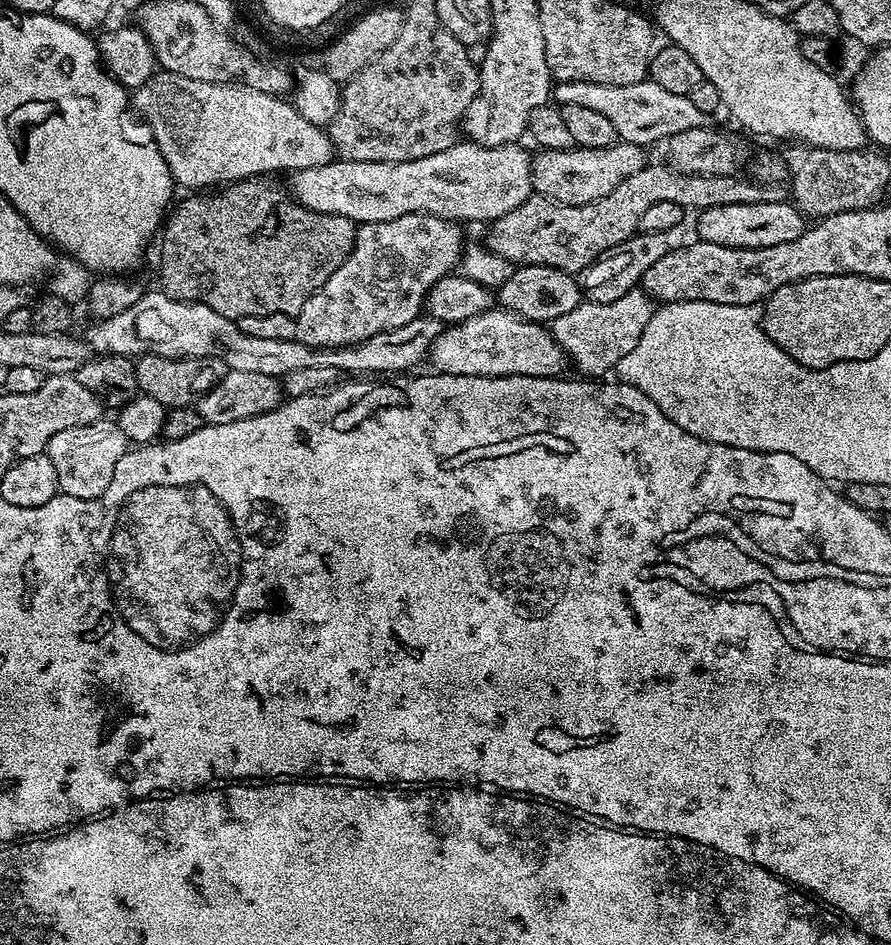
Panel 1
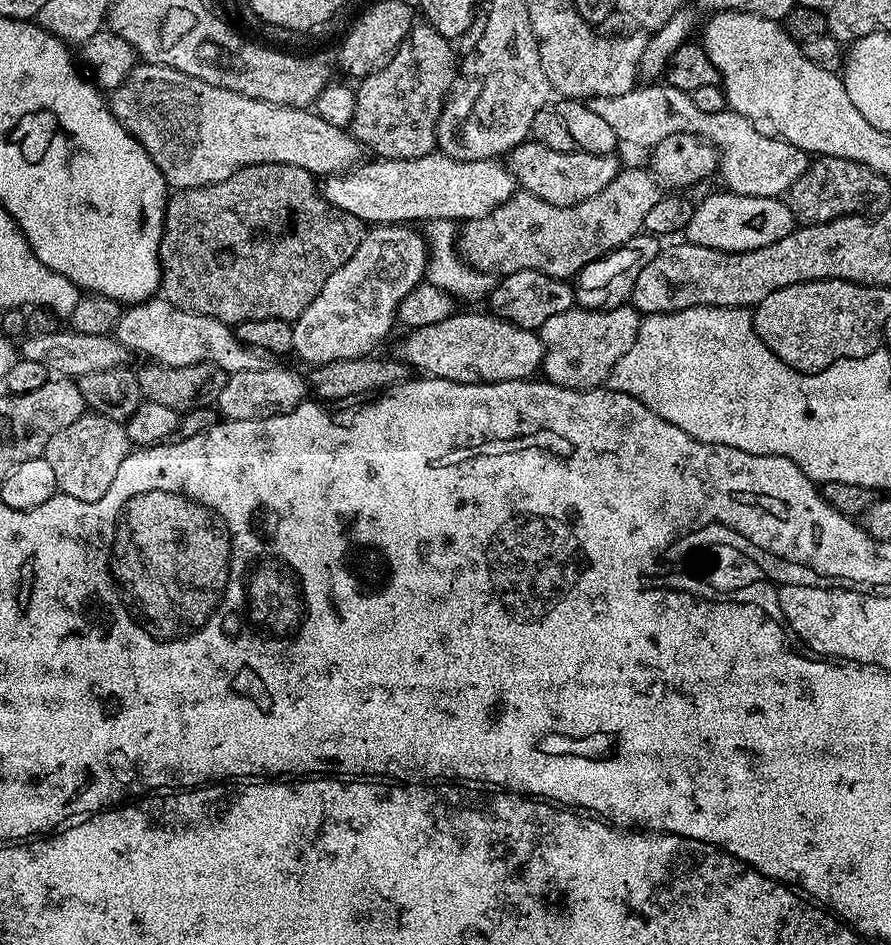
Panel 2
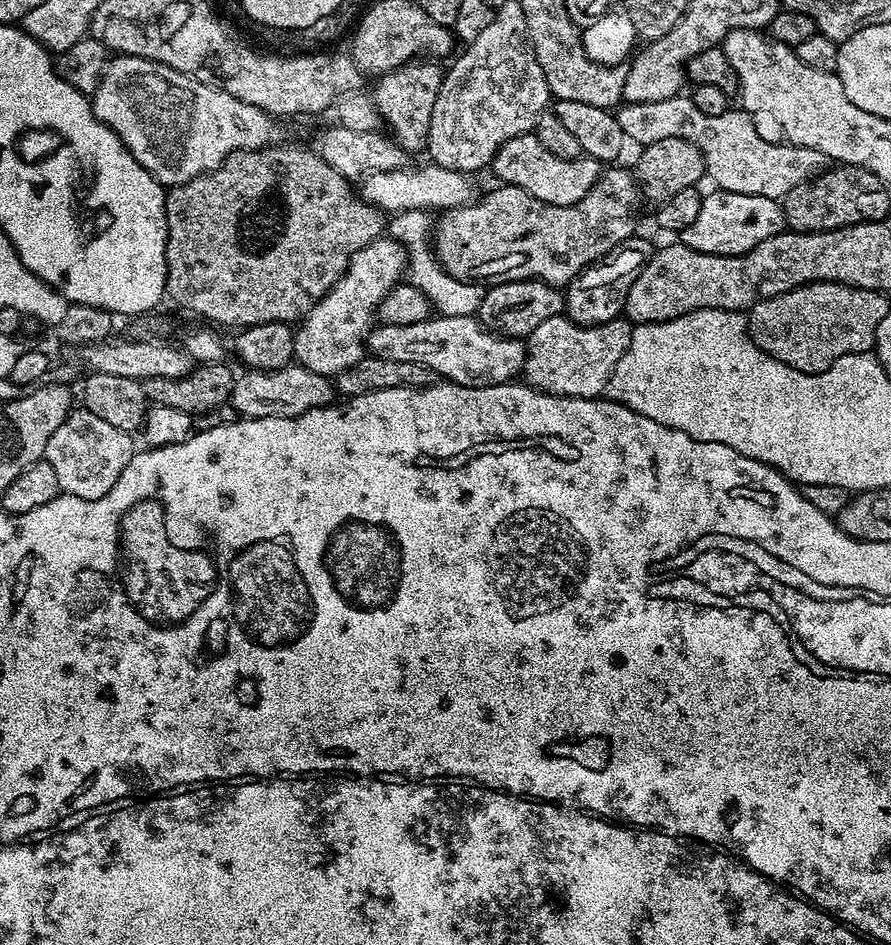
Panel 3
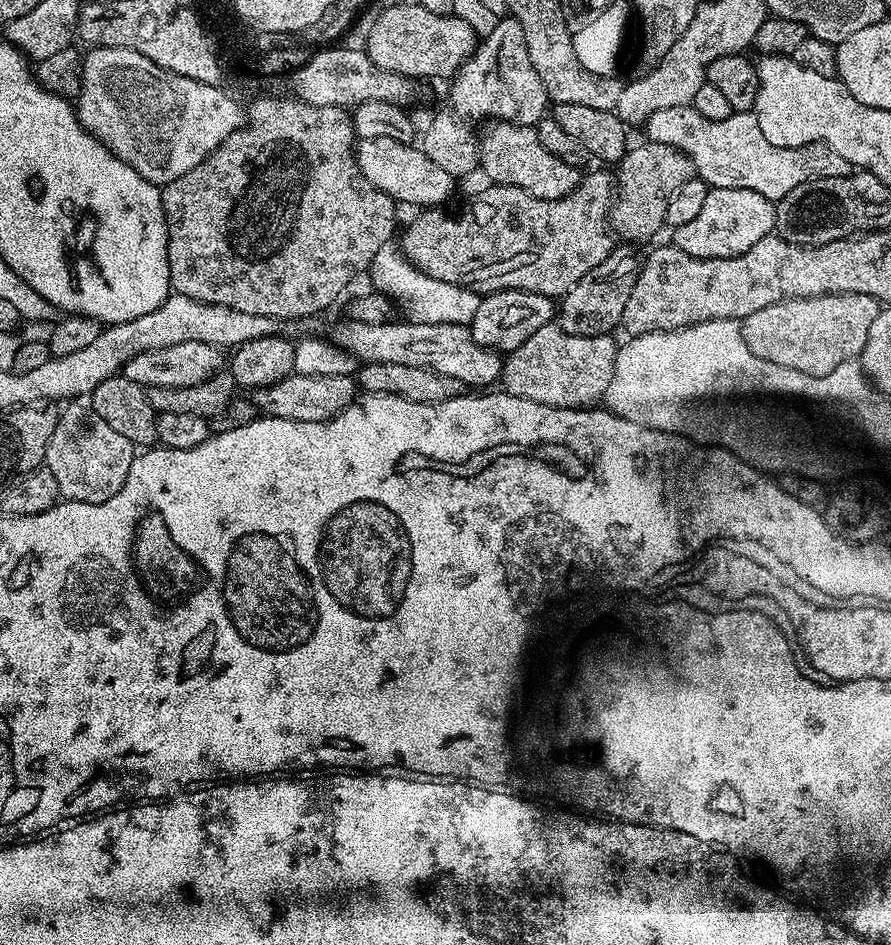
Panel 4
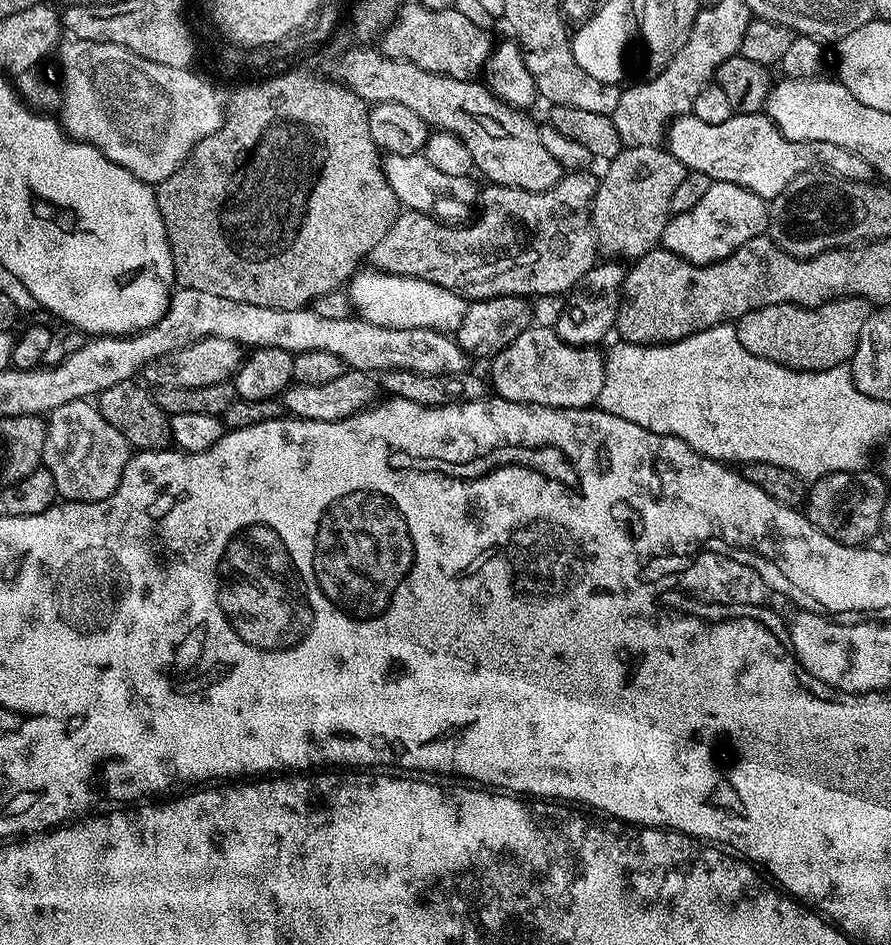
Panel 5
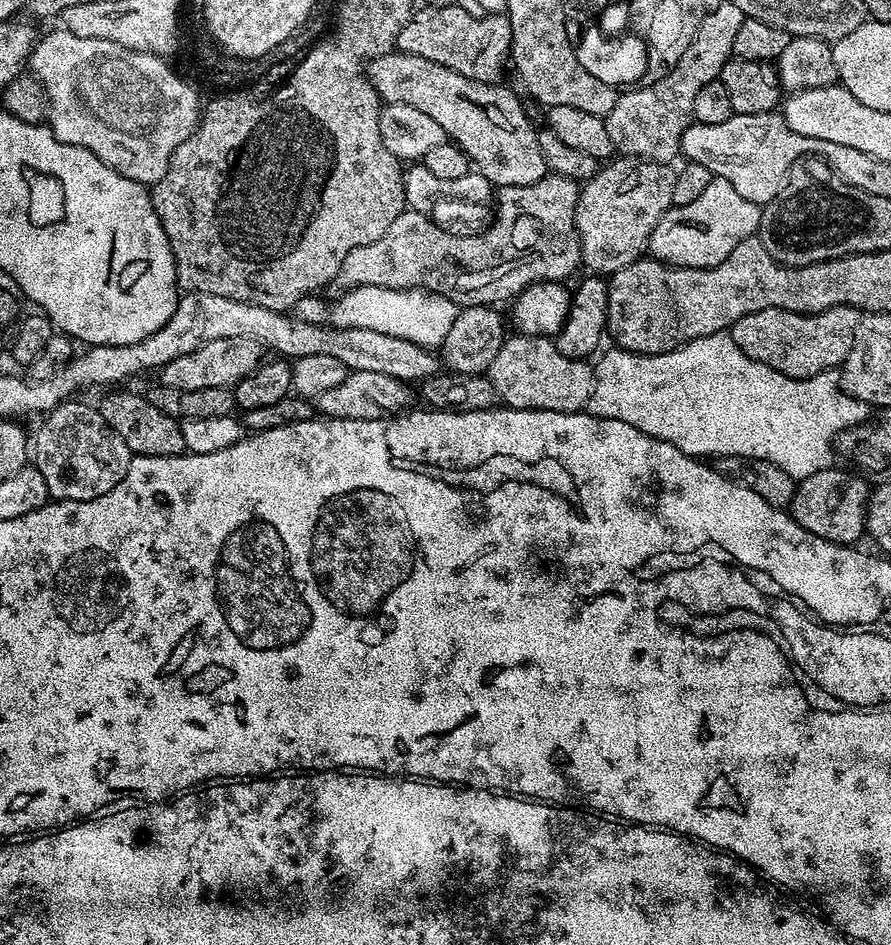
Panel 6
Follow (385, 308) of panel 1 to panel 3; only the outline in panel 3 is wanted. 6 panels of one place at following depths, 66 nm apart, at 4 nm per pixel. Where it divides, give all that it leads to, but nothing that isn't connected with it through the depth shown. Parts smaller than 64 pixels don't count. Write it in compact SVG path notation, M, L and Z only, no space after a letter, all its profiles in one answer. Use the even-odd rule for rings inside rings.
M381 238L370 242L362 250L358 250L358 254L354 254L352 263L348 265L344 275L340 276L330 291L310 309L307 316L299 321L298 327L294 331L295 363L301 364L303 368L314 374L334 378L342 370L350 370L350 366L354 366L354 362L358 362L366 354L368 333L374 327L374 313L388 292L401 283L409 265L409 253L405 246L403 248L396 241L399 239L390 239L394 240Z

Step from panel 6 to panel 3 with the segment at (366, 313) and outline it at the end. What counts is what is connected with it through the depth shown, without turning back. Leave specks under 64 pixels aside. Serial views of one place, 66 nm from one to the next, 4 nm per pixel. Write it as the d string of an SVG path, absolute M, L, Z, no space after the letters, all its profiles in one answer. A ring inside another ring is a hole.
M403 212L397 213L391 217L388 222L388 228L391 233L400 234L396 232L420 232L420 246L418 248L409 249L409 265L407 267L408 280L414 287L419 288L423 294L429 299L433 309L441 316L448 317L462 317L473 316L480 308L481 300L484 297L485 287L476 282L469 282L458 280L454 278L449 272L445 271L437 259L434 251L434 222L430 220L429 213L426 212Z

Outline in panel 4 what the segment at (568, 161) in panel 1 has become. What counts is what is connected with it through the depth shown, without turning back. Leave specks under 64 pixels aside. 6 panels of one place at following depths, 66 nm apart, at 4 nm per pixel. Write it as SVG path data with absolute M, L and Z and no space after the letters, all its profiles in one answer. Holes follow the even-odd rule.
M503 118L489 123L483 133L478 136L480 146L479 171L489 176L492 184L509 184L515 188L523 188L534 198L557 200L568 196L580 182L580 168L562 162L562 158L554 158L542 142L538 142L535 127L530 124L512 124Z

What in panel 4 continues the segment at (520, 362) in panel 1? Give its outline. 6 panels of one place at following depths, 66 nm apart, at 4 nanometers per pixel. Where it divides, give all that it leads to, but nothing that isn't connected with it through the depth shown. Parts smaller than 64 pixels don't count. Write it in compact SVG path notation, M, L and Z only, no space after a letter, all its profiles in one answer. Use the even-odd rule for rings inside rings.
M347 319L336 328L334 343L348 352L360 364L394 362L397 366L422 366L450 378L458 378L466 386L480 390L499 381L502 356L497 349L480 346L474 342L471 327L462 325L371 324ZM493 383L493 384L492 384ZM483 384L488 384L484 385ZM481 387L481 388L480 388Z

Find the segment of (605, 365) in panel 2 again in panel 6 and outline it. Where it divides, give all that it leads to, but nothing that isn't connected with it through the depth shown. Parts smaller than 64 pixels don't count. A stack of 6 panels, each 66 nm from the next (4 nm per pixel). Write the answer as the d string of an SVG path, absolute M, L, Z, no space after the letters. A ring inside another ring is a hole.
M512 334L505 339L502 350L498 350L494 362L490 362L486 375L497 397L507 407L555 412L587 409L596 381L593 365L588 360L566 358L566 354L558 350L555 339L523 334Z

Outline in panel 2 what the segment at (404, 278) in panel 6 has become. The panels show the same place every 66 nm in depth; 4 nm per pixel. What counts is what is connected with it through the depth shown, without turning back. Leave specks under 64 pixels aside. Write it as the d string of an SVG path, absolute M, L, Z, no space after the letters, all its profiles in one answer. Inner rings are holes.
M621 167L620 173L616 175L614 182L610 182L610 186L606 186L606 190L574 206L554 206L550 202L542 202L542 198L534 194L517 191L515 196L502 202L502 206L498 206L490 214L477 220L469 220L459 229L459 254L470 267L500 276L509 276L518 270L538 270L559 280L574 278L590 262L616 248L625 247L634 237L641 235L646 214L650 214L654 202L658 202L662 195L661 181L647 167L644 168Z

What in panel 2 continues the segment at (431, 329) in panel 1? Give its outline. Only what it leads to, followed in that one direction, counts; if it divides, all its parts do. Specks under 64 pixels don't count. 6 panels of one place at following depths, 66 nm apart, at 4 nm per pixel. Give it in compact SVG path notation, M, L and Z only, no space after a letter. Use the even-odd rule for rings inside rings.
M163 298L144 300L141 304L125 307L116 323L114 337L122 346L128 347L132 354L141 352L148 356L144 358L157 364L167 364L169 368L213 364L231 374L242 370L266 370L274 364L269 353L243 344L235 331L221 320L175 308Z

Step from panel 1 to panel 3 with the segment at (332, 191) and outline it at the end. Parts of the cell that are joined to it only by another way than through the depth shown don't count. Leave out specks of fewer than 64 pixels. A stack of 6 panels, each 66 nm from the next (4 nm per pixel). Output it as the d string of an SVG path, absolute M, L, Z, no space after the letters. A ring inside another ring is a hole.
M425 163L425 168L409 166L393 172L373 172L363 181L363 199L385 214L420 212L421 210L447 210L473 203L472 184L463 172L439 168L437 164Z

